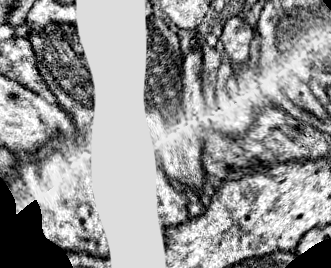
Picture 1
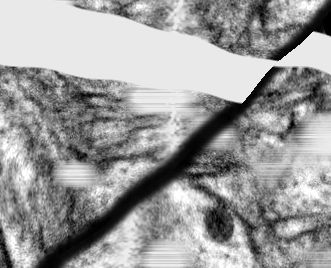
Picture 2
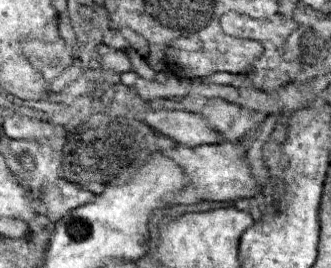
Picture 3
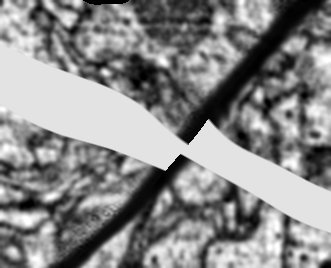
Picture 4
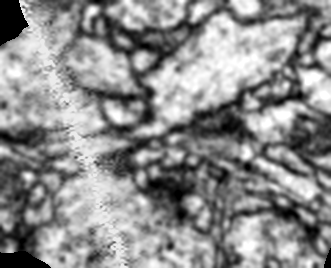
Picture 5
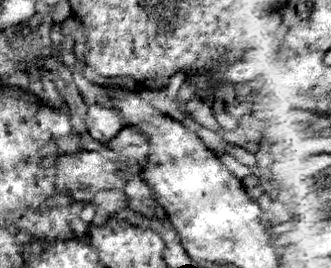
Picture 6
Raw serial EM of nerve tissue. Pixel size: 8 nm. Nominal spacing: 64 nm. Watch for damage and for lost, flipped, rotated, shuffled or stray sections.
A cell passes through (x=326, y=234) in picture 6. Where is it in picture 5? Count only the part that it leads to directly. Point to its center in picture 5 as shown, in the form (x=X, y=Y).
(x=321, y=90)

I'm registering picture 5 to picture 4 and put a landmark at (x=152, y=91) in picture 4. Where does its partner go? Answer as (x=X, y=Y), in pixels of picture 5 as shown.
(x=167, y=195)

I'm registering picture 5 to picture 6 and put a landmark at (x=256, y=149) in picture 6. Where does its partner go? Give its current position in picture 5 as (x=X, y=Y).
(x=239, y=137)

